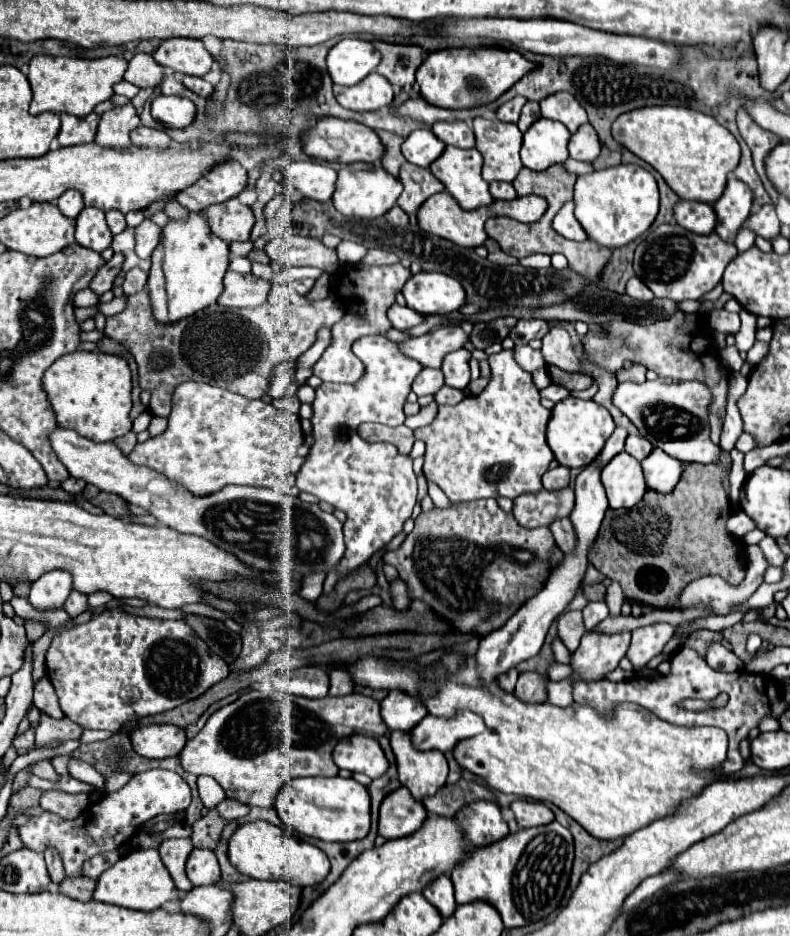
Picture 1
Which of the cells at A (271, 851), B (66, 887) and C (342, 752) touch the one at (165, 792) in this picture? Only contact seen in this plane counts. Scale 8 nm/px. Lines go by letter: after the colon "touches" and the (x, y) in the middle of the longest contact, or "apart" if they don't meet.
A: apart
B: touches (73, 875)
C: apart

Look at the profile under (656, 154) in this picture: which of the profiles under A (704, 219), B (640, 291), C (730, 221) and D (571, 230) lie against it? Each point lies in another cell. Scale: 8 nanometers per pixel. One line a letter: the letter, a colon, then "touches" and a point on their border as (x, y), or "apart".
A: touches (697, 199)
B: apart
C: touches (723, 189)
D: apart

